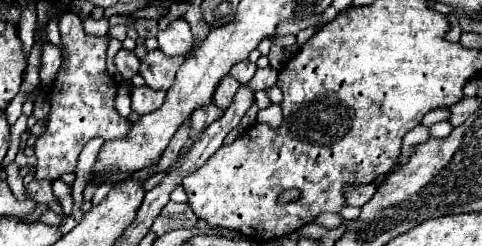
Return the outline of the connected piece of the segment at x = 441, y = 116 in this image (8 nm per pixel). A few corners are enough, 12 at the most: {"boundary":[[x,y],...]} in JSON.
{"boundary":[[436,108],[422,118],[424,126],[446,120],[448,108]]}

